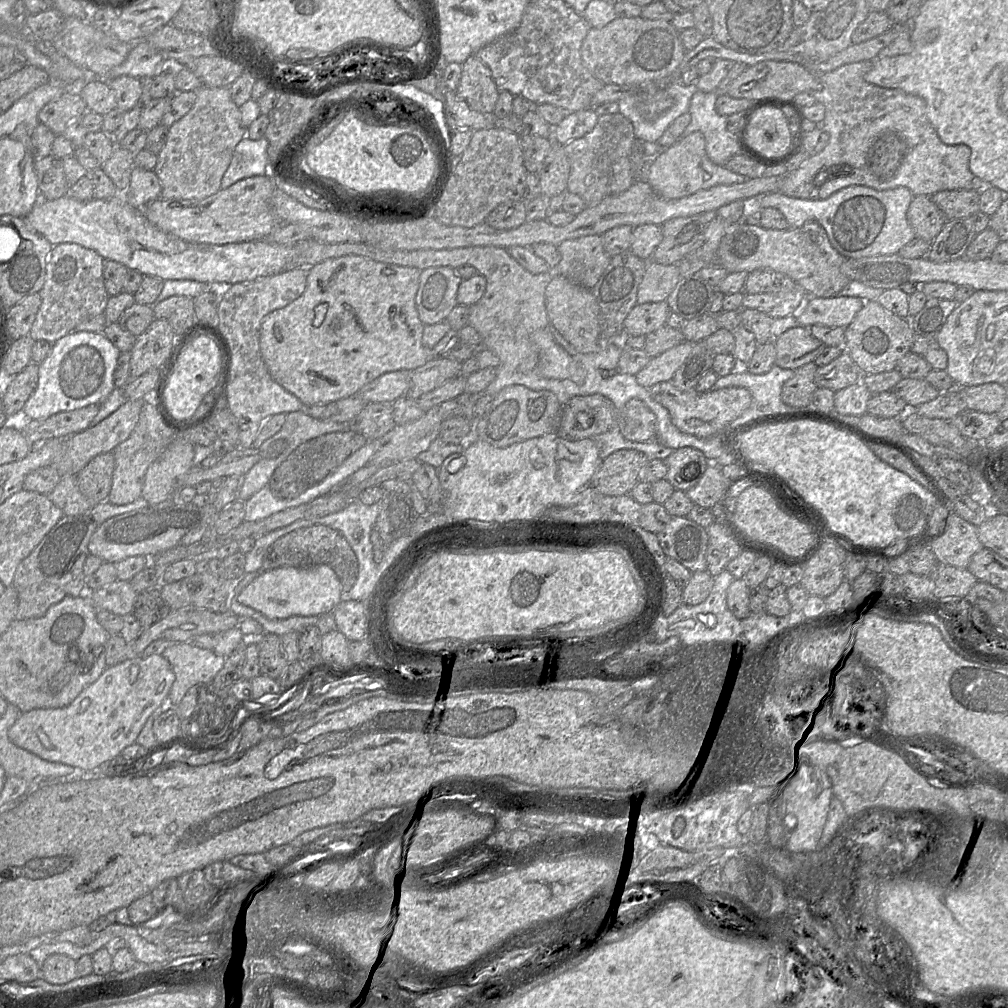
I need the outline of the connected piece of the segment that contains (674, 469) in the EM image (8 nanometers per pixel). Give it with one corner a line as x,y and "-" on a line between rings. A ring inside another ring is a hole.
691,447
674,450
664,461
668,468
667,481
681,491
688,491
694,487
709,465
705,455

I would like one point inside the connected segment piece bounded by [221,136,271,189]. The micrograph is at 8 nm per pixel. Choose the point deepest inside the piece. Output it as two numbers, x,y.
250,158

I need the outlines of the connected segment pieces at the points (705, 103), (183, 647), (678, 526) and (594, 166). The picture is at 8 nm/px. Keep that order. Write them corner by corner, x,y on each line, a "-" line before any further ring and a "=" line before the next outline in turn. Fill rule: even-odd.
697,89
690,101
691,122
682,137
694,132
702,133
707,156
713,163
724,166
738,153
738,146
735,135
727,130
727,116
716,111
716,99
715,92
702,92
=
191,642
171,643
162,655
168,660
175,676
167,696
168,706
178,705
194,685
211,684
225,662
225,656
=
672,516
666,527
657,533
657,538
667,557
678,561
692,573
707,571
708,533
705,527
686,516
=
621,113
599,116
591,132
563,145
570,164
567,192
578,195
591,207
610,195
626,191
635,182
631,163
635,141
633,125

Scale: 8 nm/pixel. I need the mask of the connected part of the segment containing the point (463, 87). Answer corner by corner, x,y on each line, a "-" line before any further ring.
471,55
462,63
462,75
455,92
471,109
492,115
500,91
488,66

